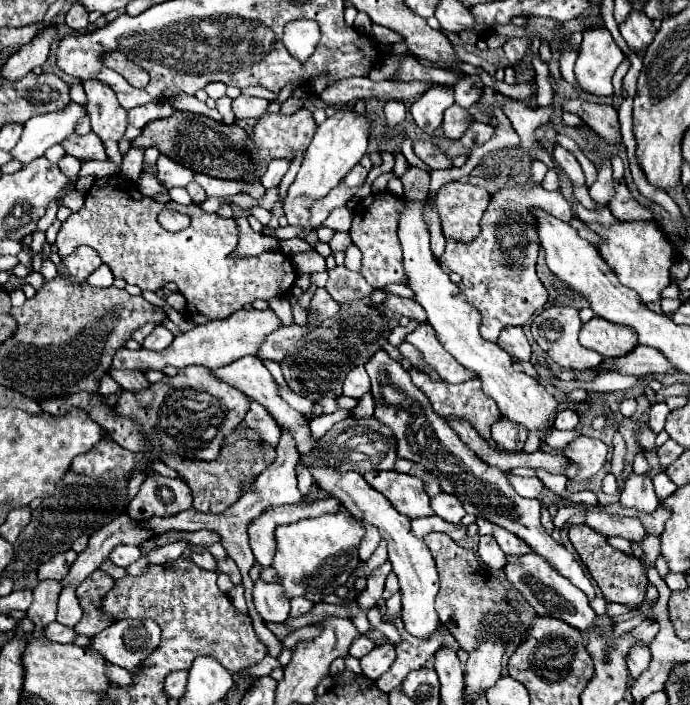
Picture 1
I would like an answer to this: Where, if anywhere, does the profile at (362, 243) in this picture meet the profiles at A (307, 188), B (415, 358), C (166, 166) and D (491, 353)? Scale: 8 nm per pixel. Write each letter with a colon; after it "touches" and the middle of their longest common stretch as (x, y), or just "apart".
A: apart
B: apart
C: apart
D: touches (402, 259)

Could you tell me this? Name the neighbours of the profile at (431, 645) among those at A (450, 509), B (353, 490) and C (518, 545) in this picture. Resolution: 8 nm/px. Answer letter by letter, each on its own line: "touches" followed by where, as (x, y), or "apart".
A: apart
B: touches (412, 634)
C: apart

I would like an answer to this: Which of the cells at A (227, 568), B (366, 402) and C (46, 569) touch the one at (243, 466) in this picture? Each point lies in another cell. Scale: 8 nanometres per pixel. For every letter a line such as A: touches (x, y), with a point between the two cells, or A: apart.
A: apart
B: apart
C: apart

